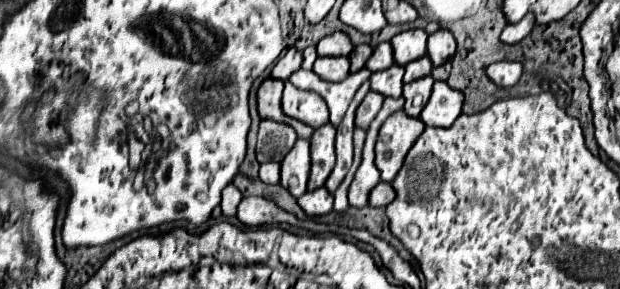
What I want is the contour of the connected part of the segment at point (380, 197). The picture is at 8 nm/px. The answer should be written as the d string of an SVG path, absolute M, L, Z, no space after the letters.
M380 182L372 192L370 192L370 206L388 206L396 198L396 192L390 184Z

